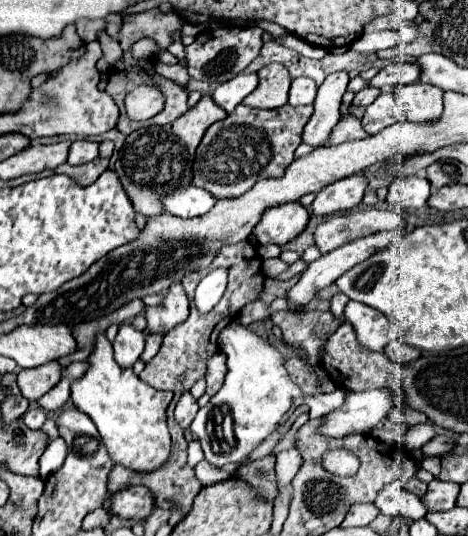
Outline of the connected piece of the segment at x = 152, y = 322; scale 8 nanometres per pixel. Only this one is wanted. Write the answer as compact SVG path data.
M181 284L171 286L163 304L147 308L147 330L151 334L169 334L175 326L189 318L189 302Z

